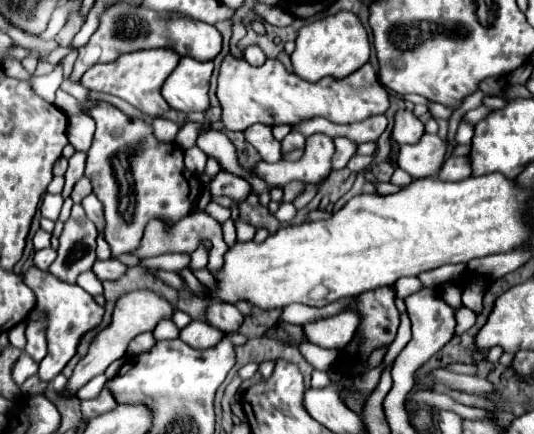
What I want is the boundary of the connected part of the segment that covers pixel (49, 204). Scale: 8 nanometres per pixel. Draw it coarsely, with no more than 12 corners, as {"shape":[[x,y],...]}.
{"shape":[[51,195],[43,197],[41,215],[57,221],[63,197]]}

